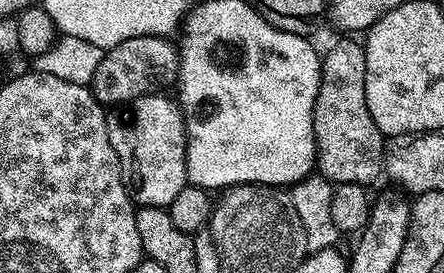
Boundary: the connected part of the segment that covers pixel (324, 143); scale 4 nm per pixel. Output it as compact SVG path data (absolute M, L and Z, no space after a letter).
M348 39L323 54L320 63L320 86L318 99L314 103L314 139L316 140L316 169L319 176L332 182L333 186L342 183L358 183L371 186L376 176L381 176L384 167L386 138L378 131L374 119L370 119L370 107L366 107L366 55L363 44L356 39Z

